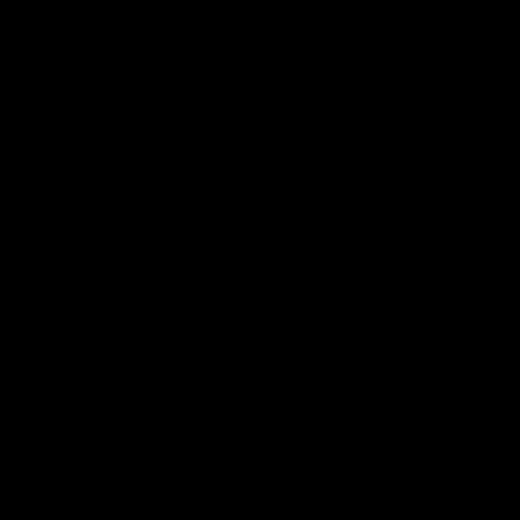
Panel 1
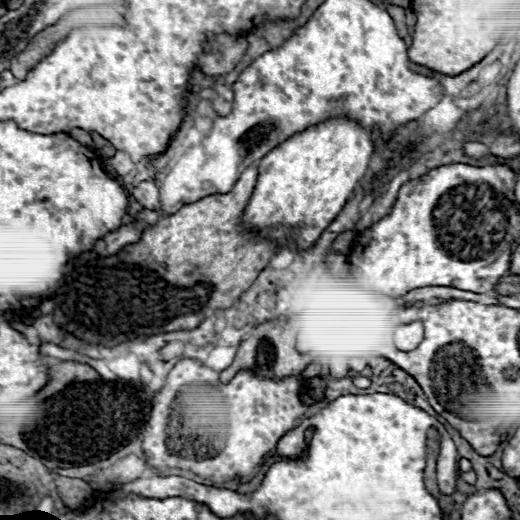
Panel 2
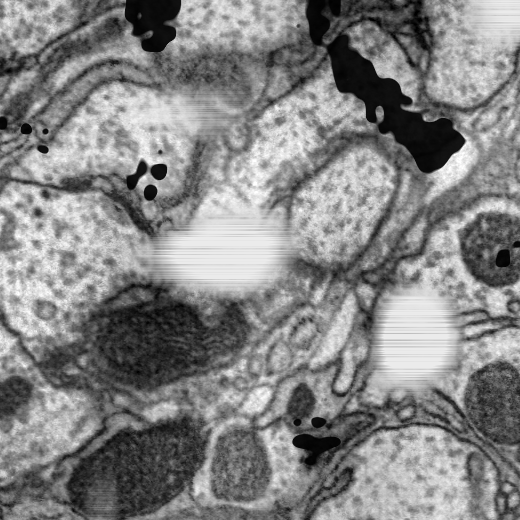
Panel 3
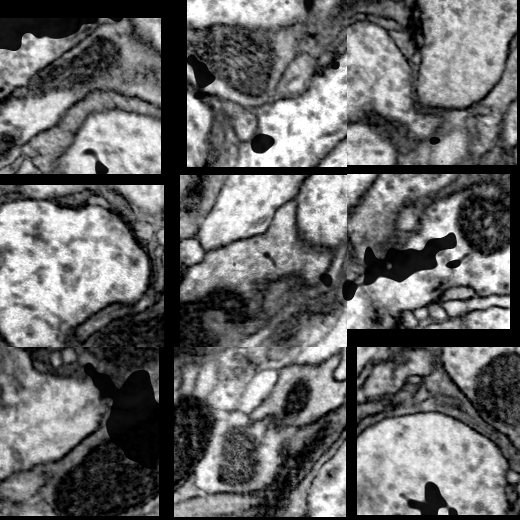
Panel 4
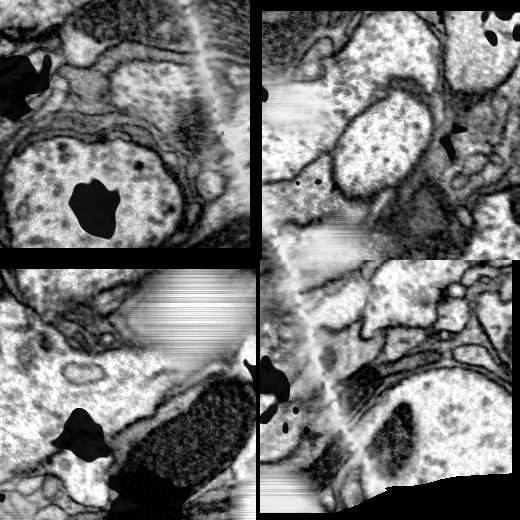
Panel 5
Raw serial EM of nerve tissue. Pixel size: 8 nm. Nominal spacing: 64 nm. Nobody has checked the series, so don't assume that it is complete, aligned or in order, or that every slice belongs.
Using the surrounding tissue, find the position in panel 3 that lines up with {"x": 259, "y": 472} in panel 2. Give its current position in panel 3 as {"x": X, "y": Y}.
{"x": 305, "y": 512}

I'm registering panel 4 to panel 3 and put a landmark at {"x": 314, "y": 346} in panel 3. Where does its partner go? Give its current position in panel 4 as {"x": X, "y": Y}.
{"x": 326, "y": 335}

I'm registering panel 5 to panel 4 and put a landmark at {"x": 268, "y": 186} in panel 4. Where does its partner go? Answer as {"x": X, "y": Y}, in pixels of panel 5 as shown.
{"x": 295, "y": 142}

